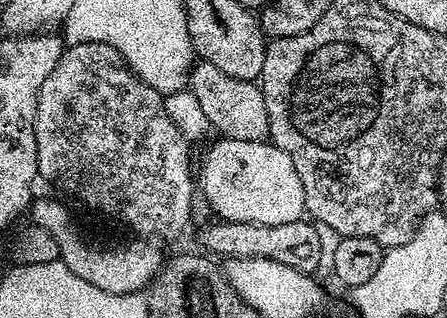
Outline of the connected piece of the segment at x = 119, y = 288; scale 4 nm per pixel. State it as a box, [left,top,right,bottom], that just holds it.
[28,198,164,294]

